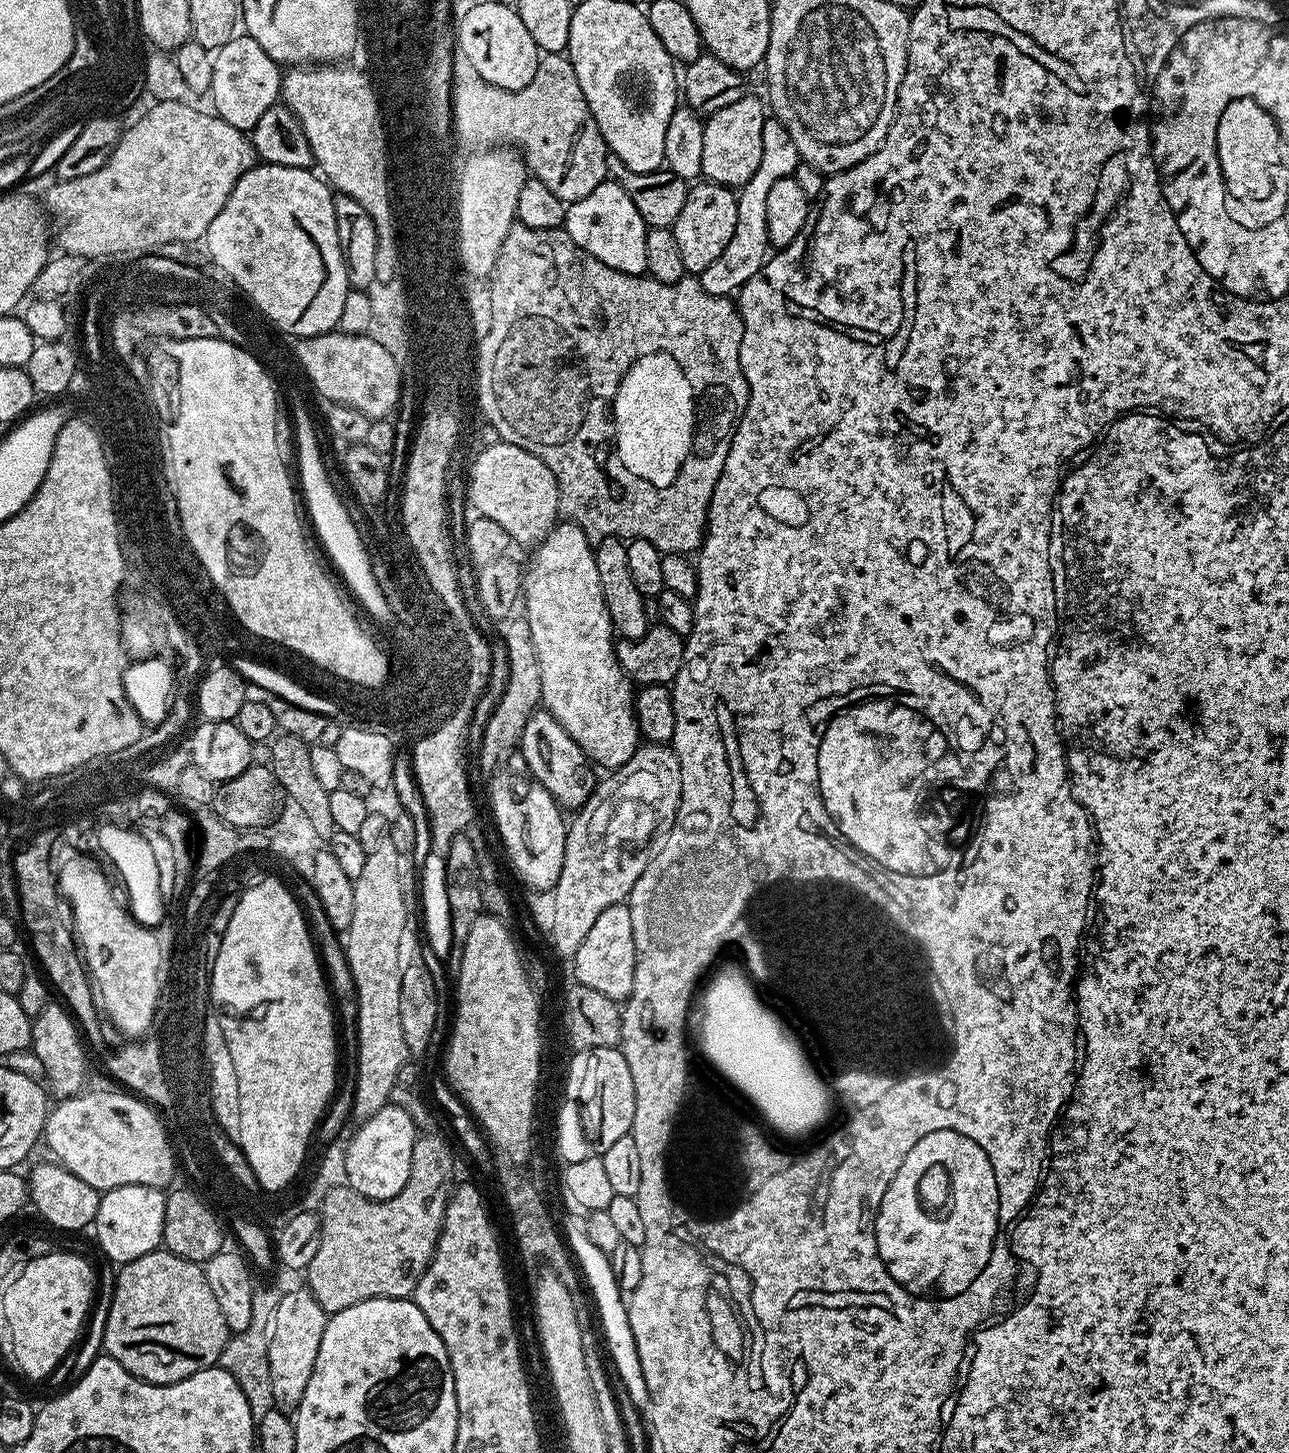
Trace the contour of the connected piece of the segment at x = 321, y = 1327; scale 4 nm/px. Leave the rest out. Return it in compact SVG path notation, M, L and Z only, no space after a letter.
M300 1286L293 1292L284 1292L282 1302L278 1302L278 1315L274 1318L274 1334L270 1334L270 1391L274 1394L274 1408L280 1414L295 1413L302 1402L302 1394L306 1394L306 1382L310 1382L310 1374L314 1374L314 1358L318 1354L318 1346L322 1346L322 1334L326 1334L329 1313L318 1306L314 1294L306 1286Z

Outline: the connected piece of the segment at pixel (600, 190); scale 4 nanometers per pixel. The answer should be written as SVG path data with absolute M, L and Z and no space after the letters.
M603 180L586 194L586 198L571 201L567 205L563 229L578 247L598 262L631 276L647 273L646 234L649 227L642 214L638 214L638 206L630 202L630 194L626 194L615 180Z

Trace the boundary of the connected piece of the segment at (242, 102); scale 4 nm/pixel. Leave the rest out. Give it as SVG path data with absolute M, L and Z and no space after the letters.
M237 34L226 46L217 50L212 58L214 78L210 89L211 107L239 132L251 133L252 127L277 103L282 96L282 68L247 34Z

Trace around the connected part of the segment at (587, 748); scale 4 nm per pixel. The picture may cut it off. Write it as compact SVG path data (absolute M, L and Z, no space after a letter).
M560 522L549 532L542 543L535 545L534 552L536 552L536 557L533 558L532 565L526 568L522 576L522 608L528 611L525 613L526 619L530 622L530 638L534 638L534 650L538 654L538 670L542 670L542 694L540 699L543 707L554 718L558 718L562 730L566 730L566 734L570 734L570 738L574 738L574 742L578 742L578 746L593 765L601 764L604 770L621 768L636 753L636 749L642 743L642 737L640 727L636 721L633 681L628 679L628 675L624 673L622 666L614 655L614 633L610 622L610 614L606 610L606 602L602 598L602 582L598 582L598 566L596 565L596 553L593 545L576 524Z

